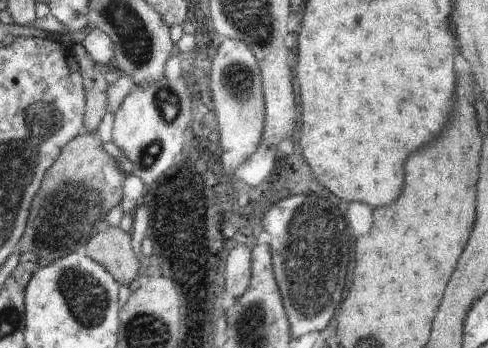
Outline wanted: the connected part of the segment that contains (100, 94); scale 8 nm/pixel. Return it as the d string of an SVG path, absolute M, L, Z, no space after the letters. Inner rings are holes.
M74 43L69 50L77 58L85 88L84 127L88 132L97 132L106 114L109 84L105 75L110 66L93 62L91 54L81 44Z

